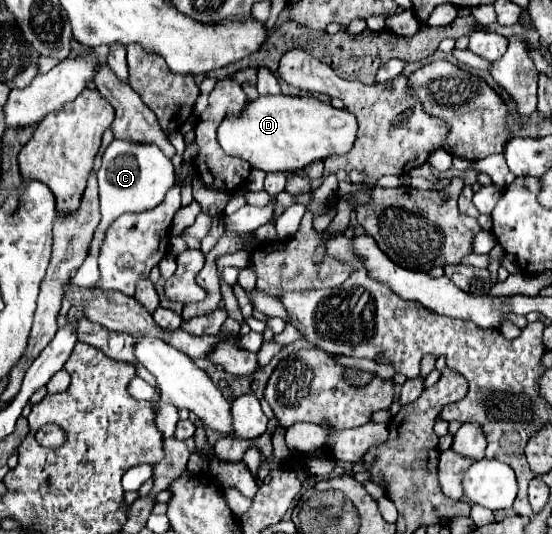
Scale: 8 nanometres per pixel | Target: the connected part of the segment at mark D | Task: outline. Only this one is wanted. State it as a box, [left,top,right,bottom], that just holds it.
[218,95,358,171]

